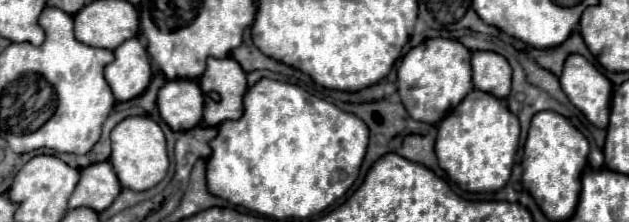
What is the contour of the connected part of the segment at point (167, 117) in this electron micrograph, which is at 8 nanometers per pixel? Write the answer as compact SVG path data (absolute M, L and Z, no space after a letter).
M173 79L159 89L157 107L161 119L173 131L195 127L203 117L204 96L193 79Z

